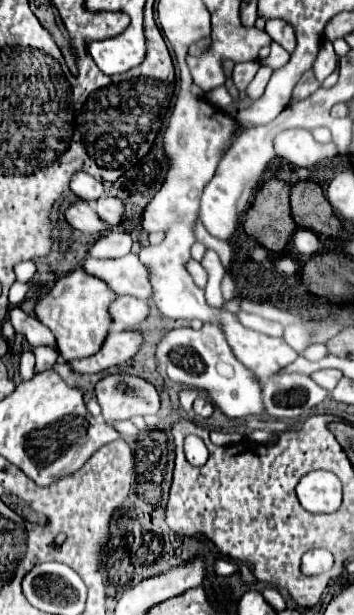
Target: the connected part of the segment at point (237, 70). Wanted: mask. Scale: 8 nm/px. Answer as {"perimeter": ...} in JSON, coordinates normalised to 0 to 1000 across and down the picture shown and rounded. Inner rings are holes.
{"perimeter":[[[695,101],[695,104],[667,104],[667,107],[661,107],[655,127],[661,127],[661,137],[667,137],[667,143],[672,143],[678,153],[684,153],[684,150],[695,146],[695,140],[712,133],[712,124],[729,117],[729,111],[734,111],[729,101]]]}

